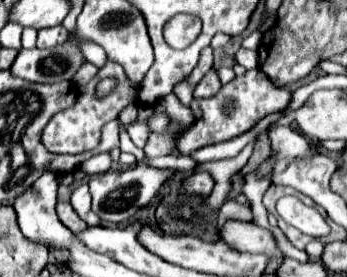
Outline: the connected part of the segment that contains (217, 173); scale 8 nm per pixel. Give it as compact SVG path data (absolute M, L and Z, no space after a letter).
M255 140L251 141L235 157L200 163L197 166L197 172L207 171L215 180L213 191L207 200L211 210L218 210L225 203L231 190L231 179L246 165L254 144Z

